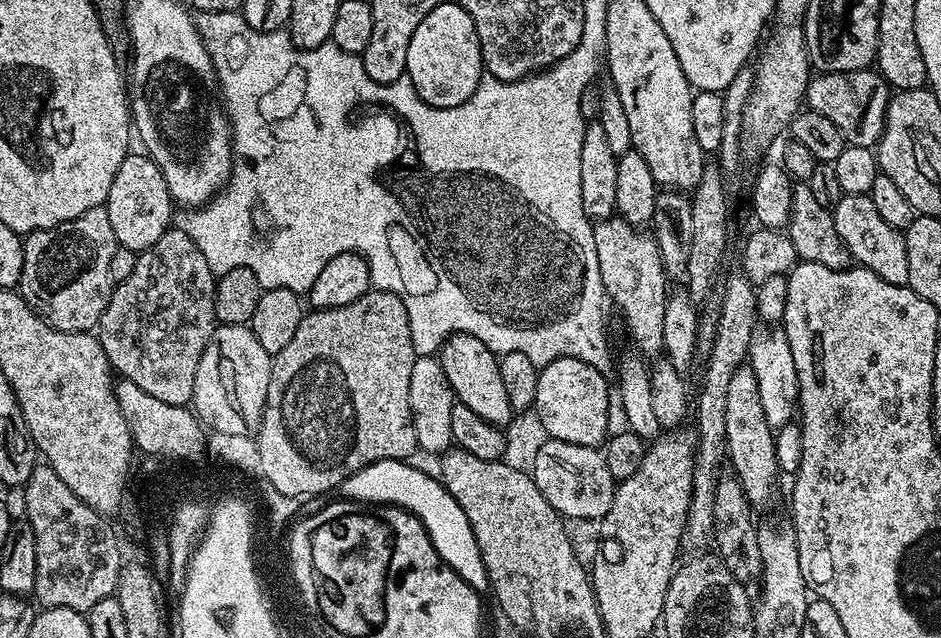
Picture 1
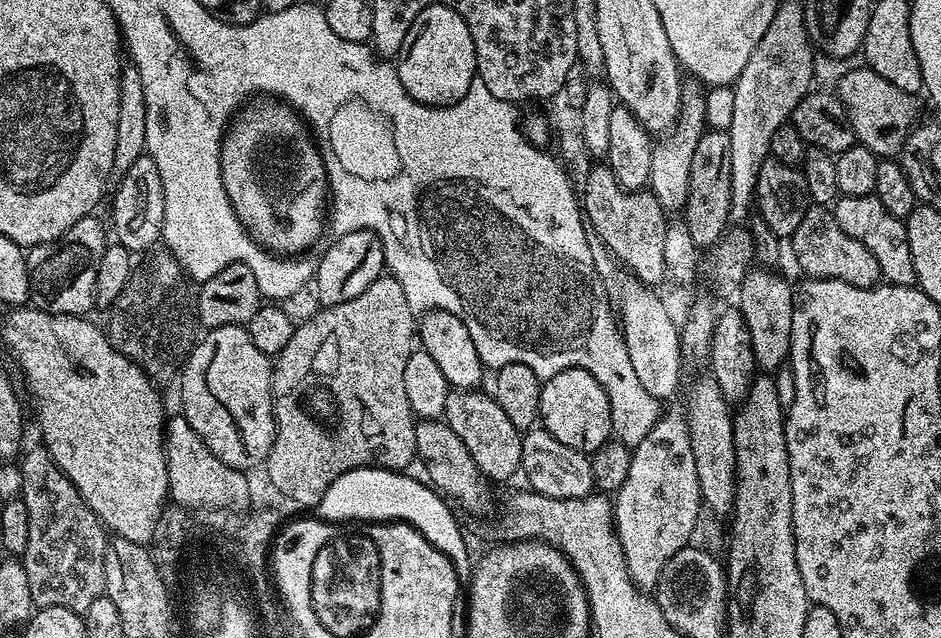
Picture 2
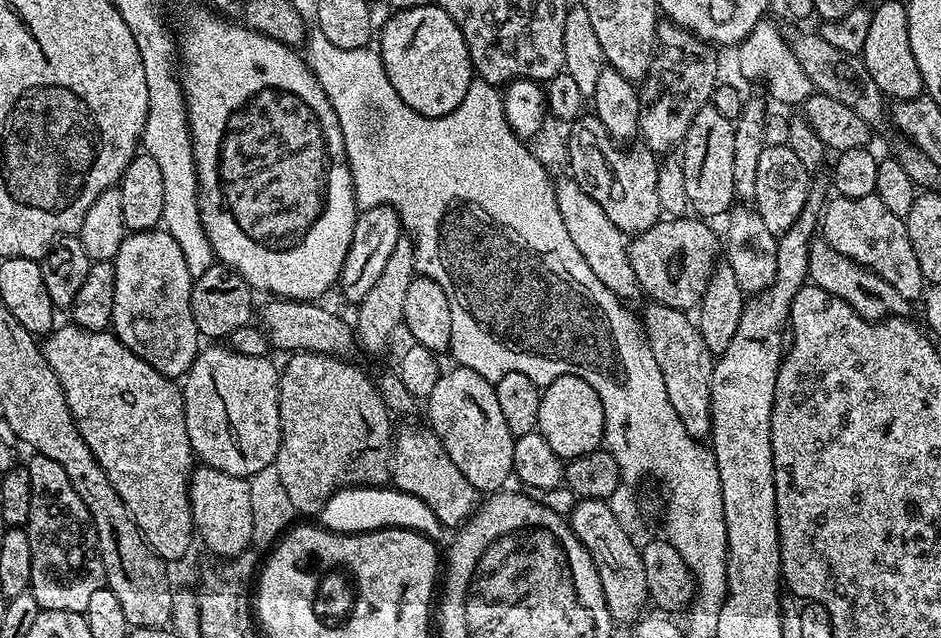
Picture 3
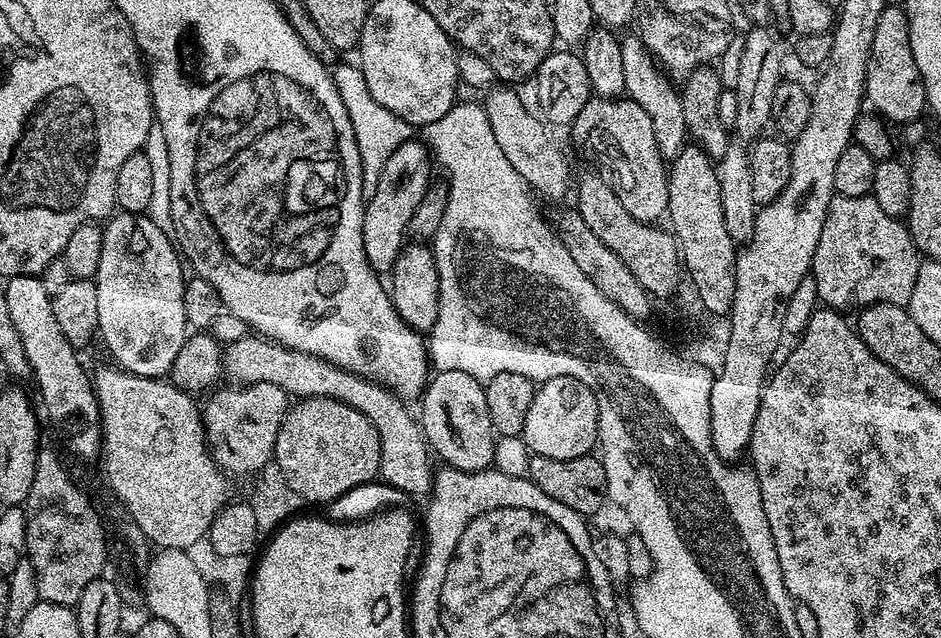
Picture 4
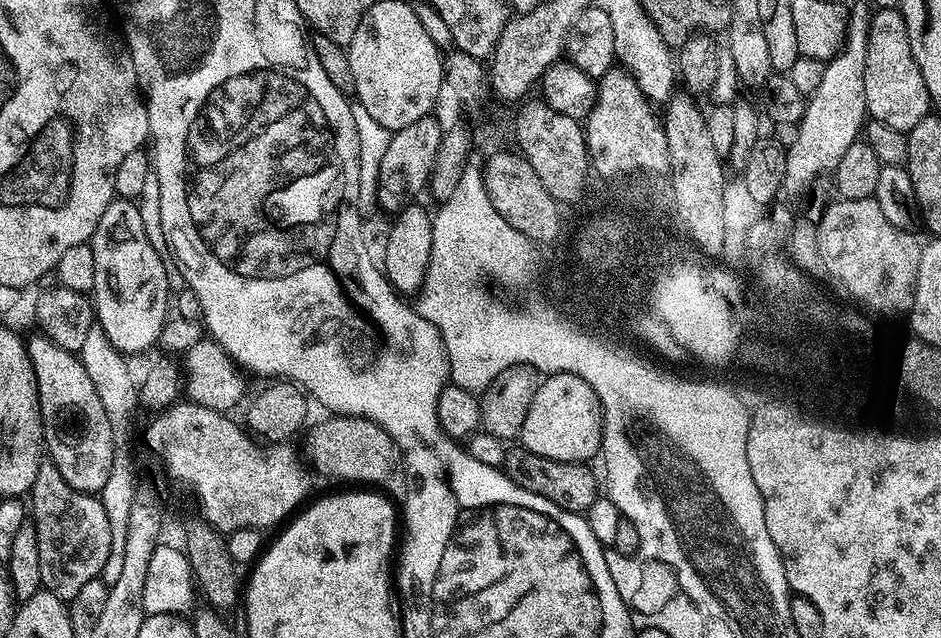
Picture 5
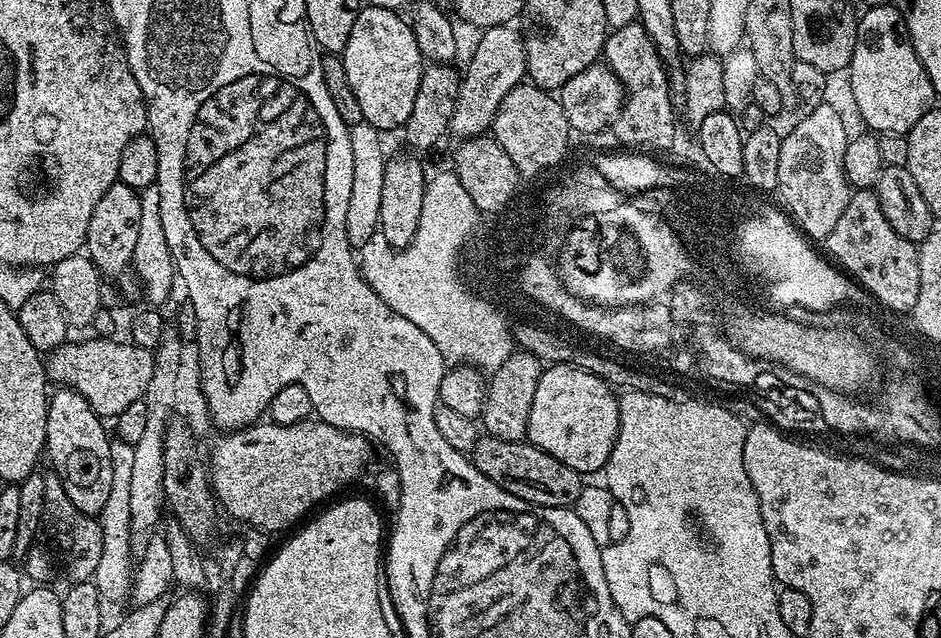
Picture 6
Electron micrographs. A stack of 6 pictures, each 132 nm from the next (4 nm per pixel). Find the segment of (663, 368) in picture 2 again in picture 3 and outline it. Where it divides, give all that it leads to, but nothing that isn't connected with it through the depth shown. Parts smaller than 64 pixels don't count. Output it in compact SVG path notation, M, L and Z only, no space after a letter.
M565 178L562 181L558 180L555 185L558 210L561 211L562 220L566 230L569 231L569 237L573 239L574 246L581 251L598 280L621 301L629 302L628 300L639 296L640 289L637 276L629 264L627 233L614 226L614 222L610 221L602 206L591 199L577 185L576 180Z

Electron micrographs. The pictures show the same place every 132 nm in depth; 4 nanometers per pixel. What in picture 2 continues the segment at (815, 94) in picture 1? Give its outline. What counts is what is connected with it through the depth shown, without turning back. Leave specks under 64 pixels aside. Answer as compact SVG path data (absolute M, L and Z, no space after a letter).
M867 66L850 70L835 83L834 92L846 110L846 118L856 135L856 143L869 148L878 158L899 157L904 140L917 123L916 115L920 112L917 97L906 90L898 90L898 86L886 82L882 74L874 74L874 70Z

